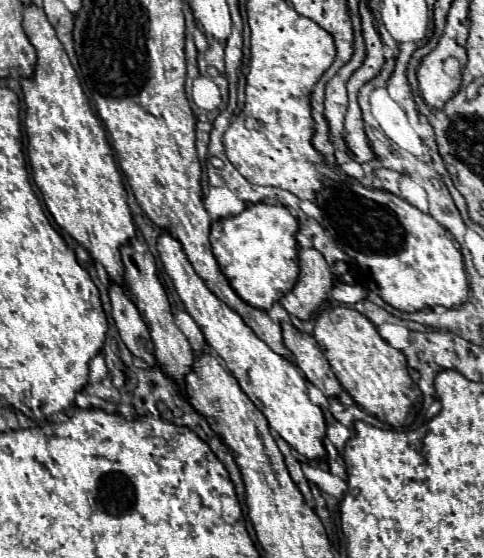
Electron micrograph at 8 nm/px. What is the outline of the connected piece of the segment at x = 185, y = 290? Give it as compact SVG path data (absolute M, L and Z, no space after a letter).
M168 232L158 238L158 252L160 260L174 282L174 288L184 302L188 314L198 322L206 342L216 350L216 354L226 362L230 374L238 380L244 394L254 402L254 406L266 416L272 430L276 430L298 454L308 460L326 460L326 422L324 414L318 406L314 406L308 398L308 382L300 374L300 370L282 358L280 354L272 352L246 324L240 316L230 310L222 300L218 300L204 280L194 272L192 264L188 262L182 246L174 240Z

